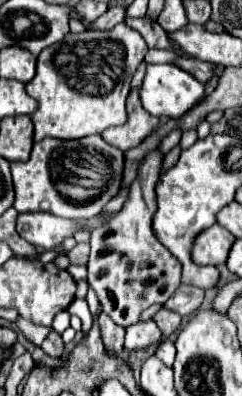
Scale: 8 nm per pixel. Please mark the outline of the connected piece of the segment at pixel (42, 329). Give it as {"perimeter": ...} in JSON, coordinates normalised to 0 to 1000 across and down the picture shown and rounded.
{"perimeter":[[[74,798],[66,823],[74,823],[74,828],[99,838],[99,848],[107,848],[124,864],[140,864],[149,874],[165,874],[165,869],[182,864],[182,854],[198,848],[198,838],[215,833],[215,828],[198,828],[198,823],[132,818],[124,808],[107,808],[107,803],[91,803],[91,798]]]}

